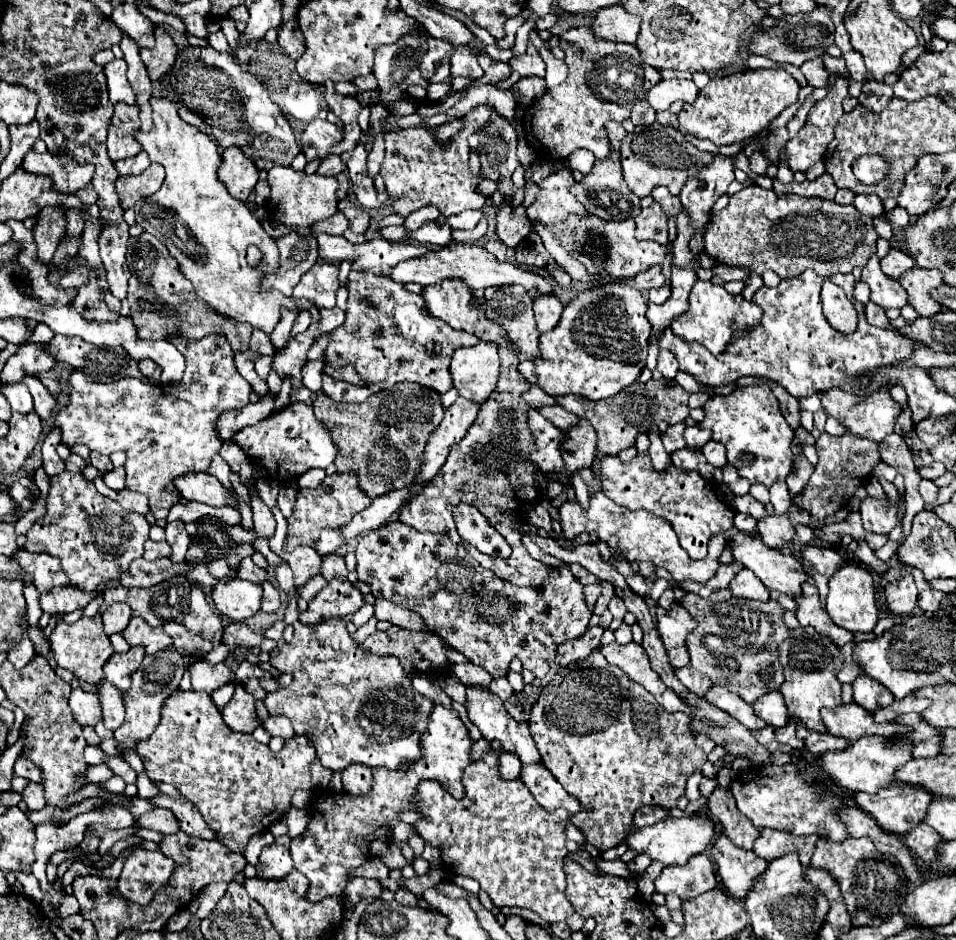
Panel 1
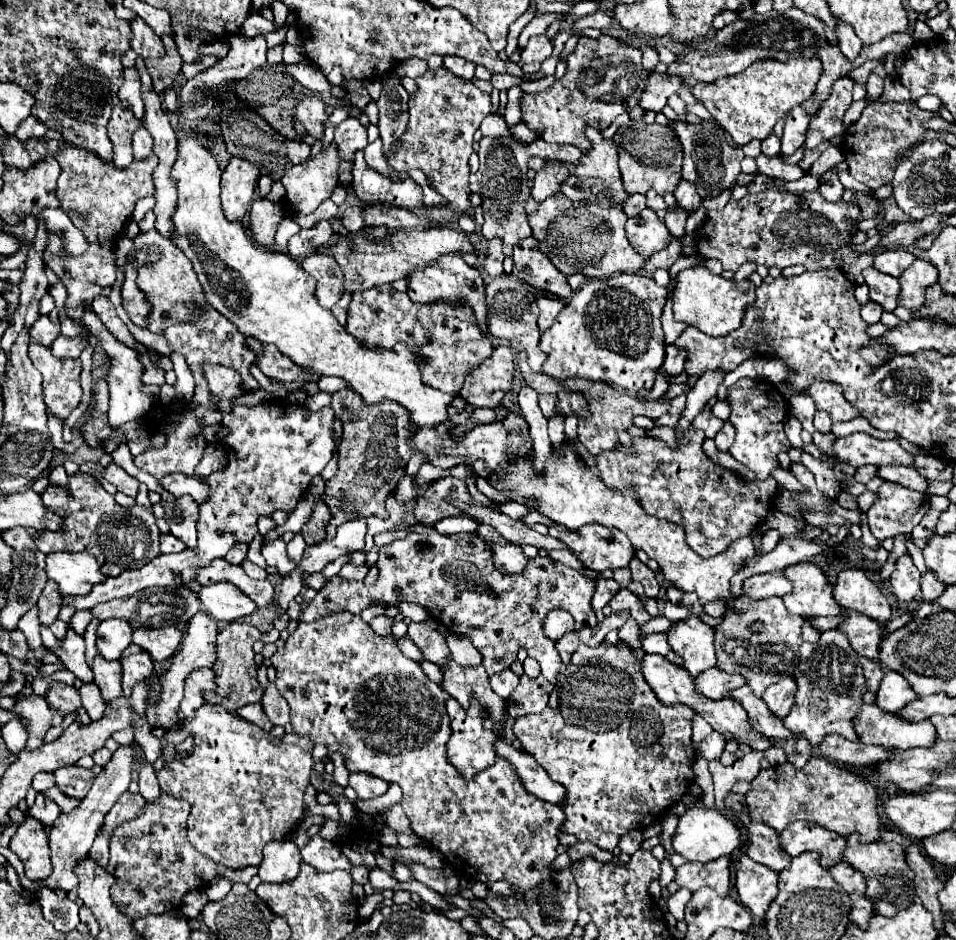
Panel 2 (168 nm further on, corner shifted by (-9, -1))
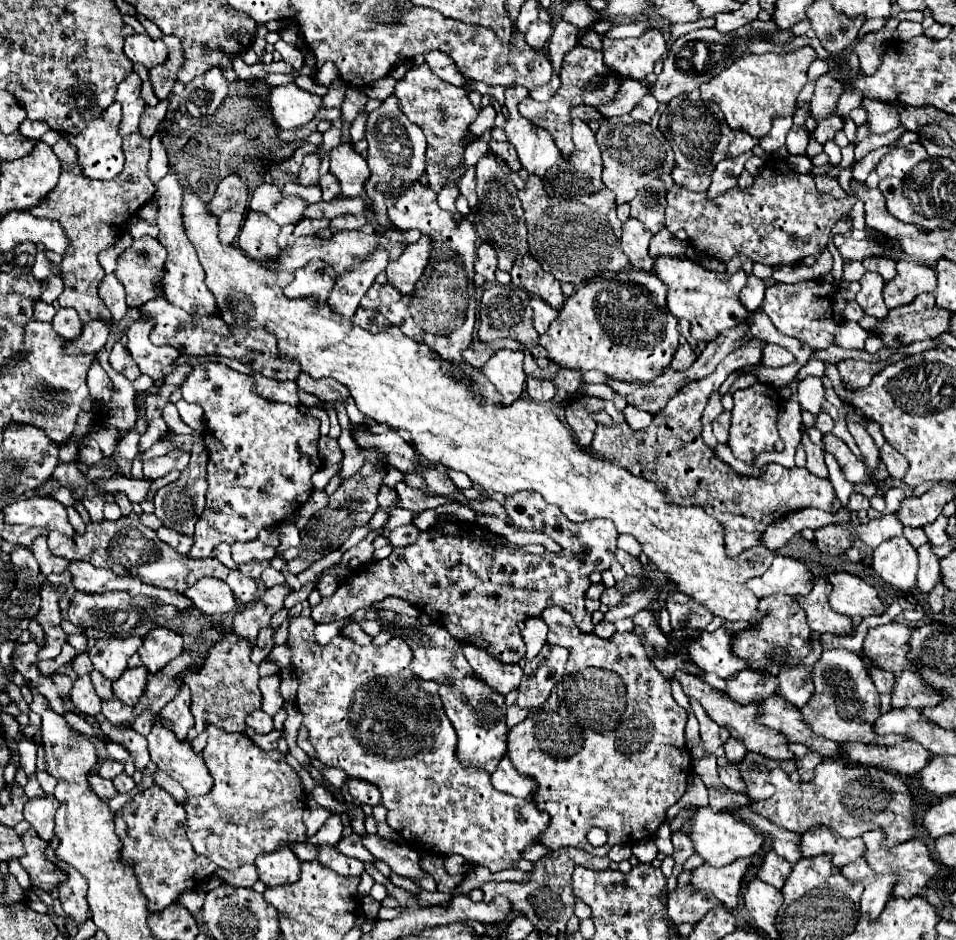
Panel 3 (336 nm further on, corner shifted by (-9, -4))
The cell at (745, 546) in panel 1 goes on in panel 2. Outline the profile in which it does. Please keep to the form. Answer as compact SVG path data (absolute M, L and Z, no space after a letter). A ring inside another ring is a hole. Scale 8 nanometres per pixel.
M799 562L787 566L783 574L793 584L789 596L783 596L789 612L799 616L839 616L841 608L833 600L833 586L819 566Z

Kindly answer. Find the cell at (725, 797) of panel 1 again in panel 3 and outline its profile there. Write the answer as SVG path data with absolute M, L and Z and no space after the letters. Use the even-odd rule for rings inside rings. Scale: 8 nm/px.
M773 851L773 853L767 853L763 865L757 871L757 879L761 879L763 883L773 885L775 889L781 889L783 883L785 883L785 879L789 877L789 873L791 873L791 863L787 863L785 859L781 859Z

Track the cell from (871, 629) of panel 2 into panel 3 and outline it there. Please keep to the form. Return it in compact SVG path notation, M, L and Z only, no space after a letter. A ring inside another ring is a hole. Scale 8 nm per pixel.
M887 623L875 629L869 629L863 641L863 653L885 671L899 675L905 669L915 669L907 659L909 639L913 629L903 623Z

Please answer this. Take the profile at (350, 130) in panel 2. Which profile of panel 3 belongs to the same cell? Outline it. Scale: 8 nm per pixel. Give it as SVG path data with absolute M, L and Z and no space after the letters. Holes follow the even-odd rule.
M341 143L331 151L331 167L341 187L341 197L359 197L363 195L363 183L369 177L367 161L353 151L351 143Z

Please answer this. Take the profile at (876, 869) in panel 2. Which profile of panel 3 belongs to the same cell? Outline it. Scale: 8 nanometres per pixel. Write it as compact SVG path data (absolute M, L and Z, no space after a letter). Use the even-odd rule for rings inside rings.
M881 829L877 831L869 831L863 835L865 839L865 845L867 845L867 851L865 851L865 861L869 863L869 867L877 873L895 873L897 875L897 883L895 883L895 889L893 889L893 897L915 897L921 893L921 889L927 885L927 881L935 875L935 859L931 855L931 851L927 849L927 845L921 841L921 839L911 839L911 841L905 841L893 849L885 847L883 841L885 841L885 833Z

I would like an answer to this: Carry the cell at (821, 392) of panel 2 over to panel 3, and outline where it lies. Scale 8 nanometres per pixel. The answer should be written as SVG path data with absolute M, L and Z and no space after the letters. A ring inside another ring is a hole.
M805 377L799 383L799 403L805 411L819 415L821 405L825 403L825 389L819 377Z

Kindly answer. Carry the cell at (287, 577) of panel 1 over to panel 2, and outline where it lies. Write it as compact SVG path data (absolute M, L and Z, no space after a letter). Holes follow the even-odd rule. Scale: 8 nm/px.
M279 538L279 540L273 540L273 542L267 542L261 546L261 552L267 560L269 566L275 566L279 570L281 576L287 576L295 570L295 562L287 556L285 552L285 542Z

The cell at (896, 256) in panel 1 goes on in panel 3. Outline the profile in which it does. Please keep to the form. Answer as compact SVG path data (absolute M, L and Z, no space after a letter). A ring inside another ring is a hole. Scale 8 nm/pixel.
M877 255L877 257L867 257L867 259L863 259L861 263L863 263L863 267L865 267L867 271L879 273L885 281L891 281L893 275L897 273L897 271L895 271L895 261L893 261L893 259L887 259L887 257L881 257L881 255Z

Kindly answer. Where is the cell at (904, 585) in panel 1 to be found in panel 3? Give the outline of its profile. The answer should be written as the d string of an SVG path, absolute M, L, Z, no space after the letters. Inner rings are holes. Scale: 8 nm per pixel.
M905 535L891 537L873 553L875 573L899 591L911 591L917 577L917 553Z

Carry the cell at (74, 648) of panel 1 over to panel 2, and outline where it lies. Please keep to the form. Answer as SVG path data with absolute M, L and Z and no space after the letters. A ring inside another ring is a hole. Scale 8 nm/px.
M101 654L91 662L91 670L95 674L95 684L101 688L105 702L121 696L121 664L119 660L103 660Z

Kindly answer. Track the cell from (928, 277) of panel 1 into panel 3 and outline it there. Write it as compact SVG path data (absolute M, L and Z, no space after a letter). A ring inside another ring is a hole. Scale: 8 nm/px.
M899 259L897 275L885 285L883 299L889 309L909 305L919 293L933 293L937 287L937 275L931 267L913 261Z

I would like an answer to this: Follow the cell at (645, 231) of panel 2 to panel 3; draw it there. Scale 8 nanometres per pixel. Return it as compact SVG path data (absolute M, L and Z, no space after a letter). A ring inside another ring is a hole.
M629 219L623 223L623 237L621 237L621 249L629 257L629 263L637 271L651 271L653 259L649 257L649 239L653 235L637 223L637 219Z

